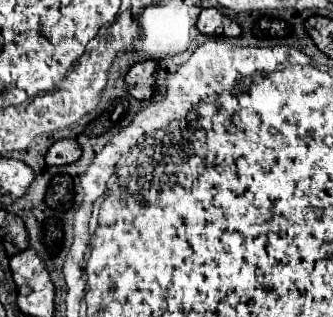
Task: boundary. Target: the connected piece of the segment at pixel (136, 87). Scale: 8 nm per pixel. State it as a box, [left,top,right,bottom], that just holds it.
[126,61,156,99]

